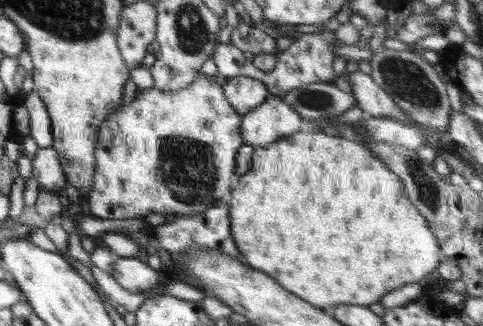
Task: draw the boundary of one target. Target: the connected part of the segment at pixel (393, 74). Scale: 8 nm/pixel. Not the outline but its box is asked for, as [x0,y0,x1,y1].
[369,26,452,134]

